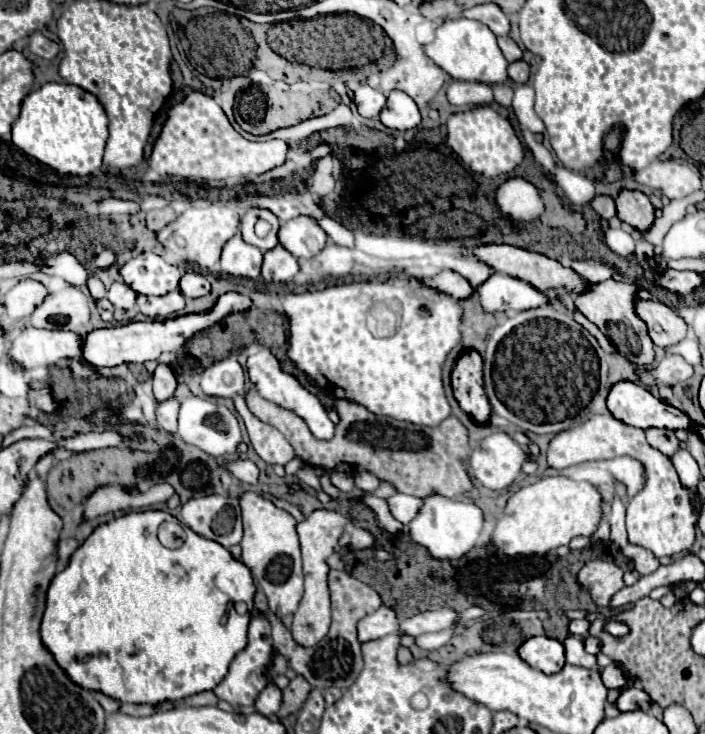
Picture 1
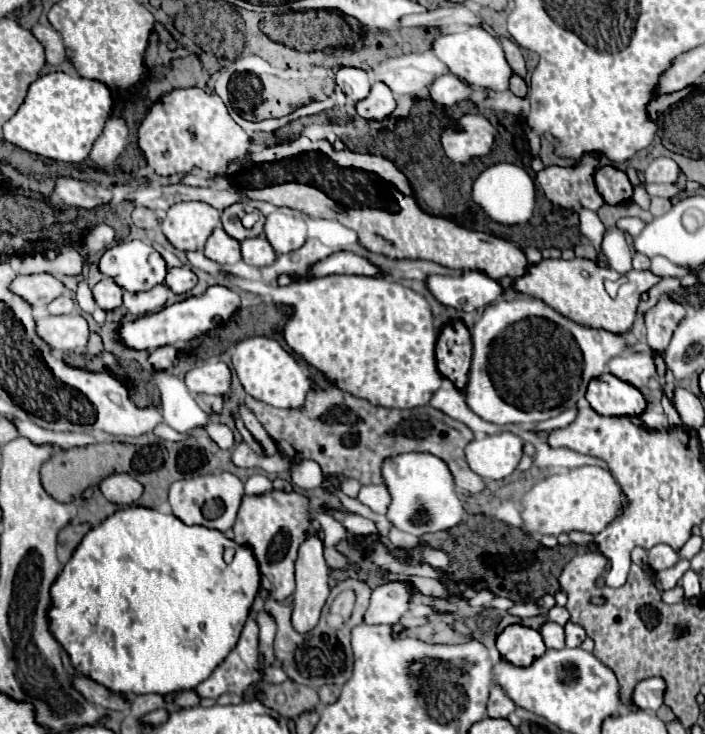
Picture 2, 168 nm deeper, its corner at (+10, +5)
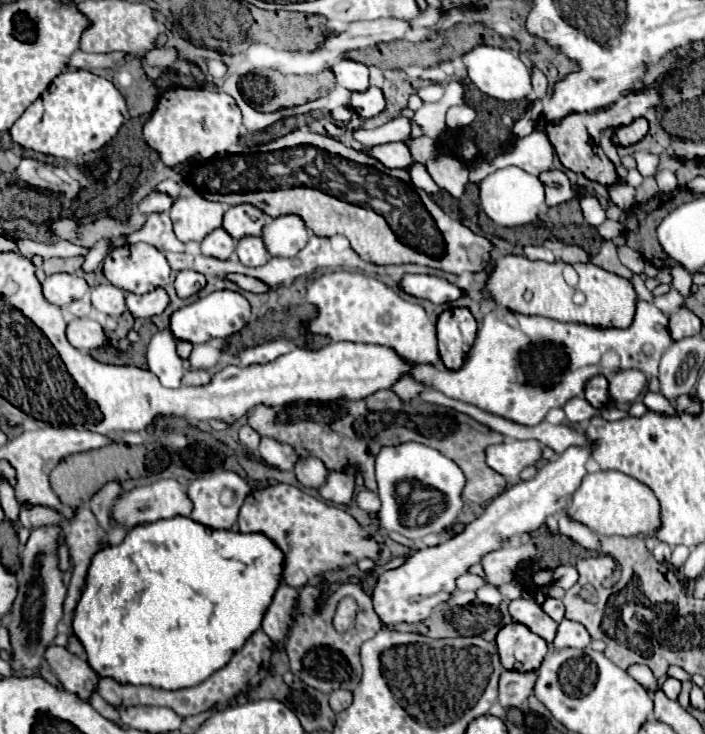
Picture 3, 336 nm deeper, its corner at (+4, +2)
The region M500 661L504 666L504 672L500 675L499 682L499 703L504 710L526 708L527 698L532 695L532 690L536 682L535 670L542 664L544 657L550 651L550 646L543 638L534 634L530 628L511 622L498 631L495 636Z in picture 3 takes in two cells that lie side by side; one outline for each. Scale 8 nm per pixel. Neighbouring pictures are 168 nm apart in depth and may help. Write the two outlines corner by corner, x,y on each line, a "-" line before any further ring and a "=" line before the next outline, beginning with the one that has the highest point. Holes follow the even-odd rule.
514,621
498,631
495,643
504,669
516,672
535,672
551,648
530,628
=
504,670
500,675
499,703
504,710
526,708
527,698
532,695
536,682
535,672

